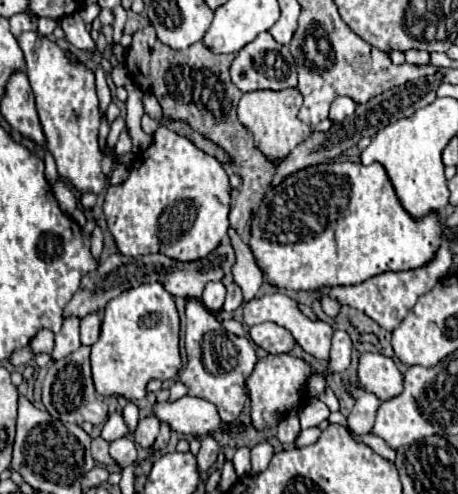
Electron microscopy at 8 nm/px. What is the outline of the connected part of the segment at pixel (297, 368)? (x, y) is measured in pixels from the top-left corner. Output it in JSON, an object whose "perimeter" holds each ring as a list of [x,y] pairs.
{"perimeter":[[[293,354],[265,356],[255,364],[253,374],[247,380],[247,394],[251,400],[251,422],[257,430],[265,430],[267,426],[277,426],[277,412],[285,412],[293,406],[303,404],[303,386],[307,378],[313,374],[309,364]]]}

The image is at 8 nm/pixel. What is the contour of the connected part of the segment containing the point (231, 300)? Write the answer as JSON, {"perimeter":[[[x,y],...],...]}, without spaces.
{"perimeter":[[[231,278],[225,280],[225,286],[227,286],[227,300],[225,300],[223,310],[233,312],[233,310],[237,310],[237,308],[243,304],[243,302],[241,302],[241,288],[239,288]]]}

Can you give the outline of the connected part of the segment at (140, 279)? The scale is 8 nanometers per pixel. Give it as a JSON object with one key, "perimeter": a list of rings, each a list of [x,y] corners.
{"perimeter":[[[223,240],[207,258],[197,260],[197,262],[177,262],[171,260],[163,254],[147,254],[147,256],[123,256],[123,254],[111,254],[105,262],[99,262],[95,272],[89,272],[83,276],[79,290],[75,296],[69,300],[67,308],[63,310],[63,318],[67,316],[77,316],[85,318],[91,312],[103,310],[109,300],[119,296],[121,292],[135,288],[145,282],[161,282],[165,290],[173,296],[183,296],[183,298],[201,298],[203,288],[207,282],[221,282],[227,274],[231,274],[231,264],[235,264],[235,252],[231,248],[229,240]]]}

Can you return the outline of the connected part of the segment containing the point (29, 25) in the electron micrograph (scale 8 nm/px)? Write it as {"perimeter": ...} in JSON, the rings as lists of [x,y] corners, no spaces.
{"perimeter":[[[15,14],[9,18],[9,24],[11,24],[11,32],[15,36],[25,30],[37,30],[37,18],[29,16],[29,14]]]}

